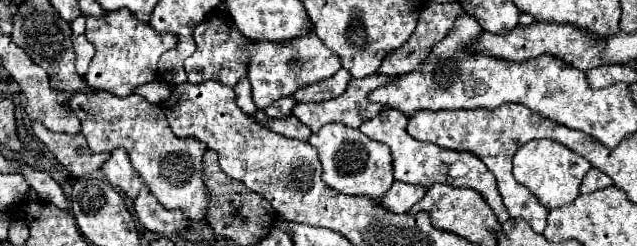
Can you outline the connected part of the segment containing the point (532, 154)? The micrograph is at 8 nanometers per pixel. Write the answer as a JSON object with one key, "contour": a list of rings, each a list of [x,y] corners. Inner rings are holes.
{"contour":[[[531,140],[523,144],[513,158],[515,180],[525,188],[529,188],[547,208],[559,208],[571,204],[577,198],[581,178],[589,168],[591,164],[585,158],[581,158],[579,154],[571,152],[569,148],[553,140]]]}

